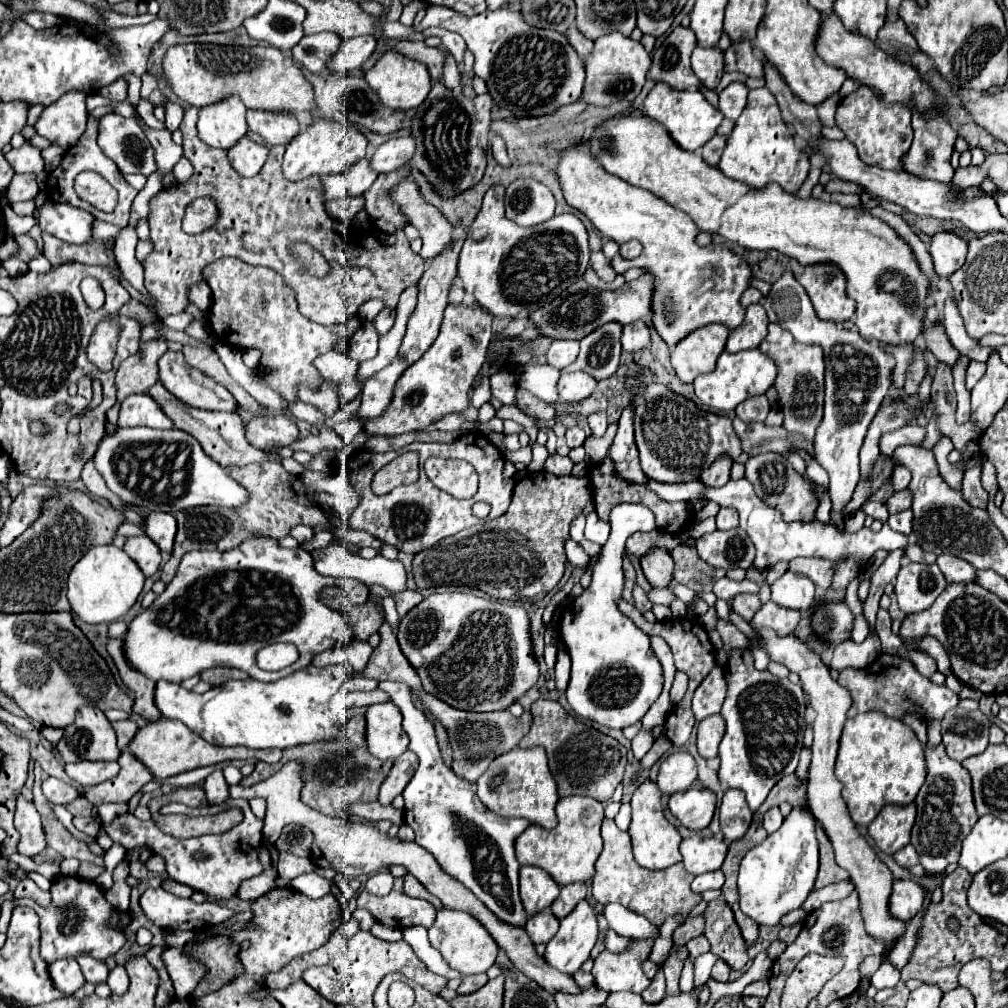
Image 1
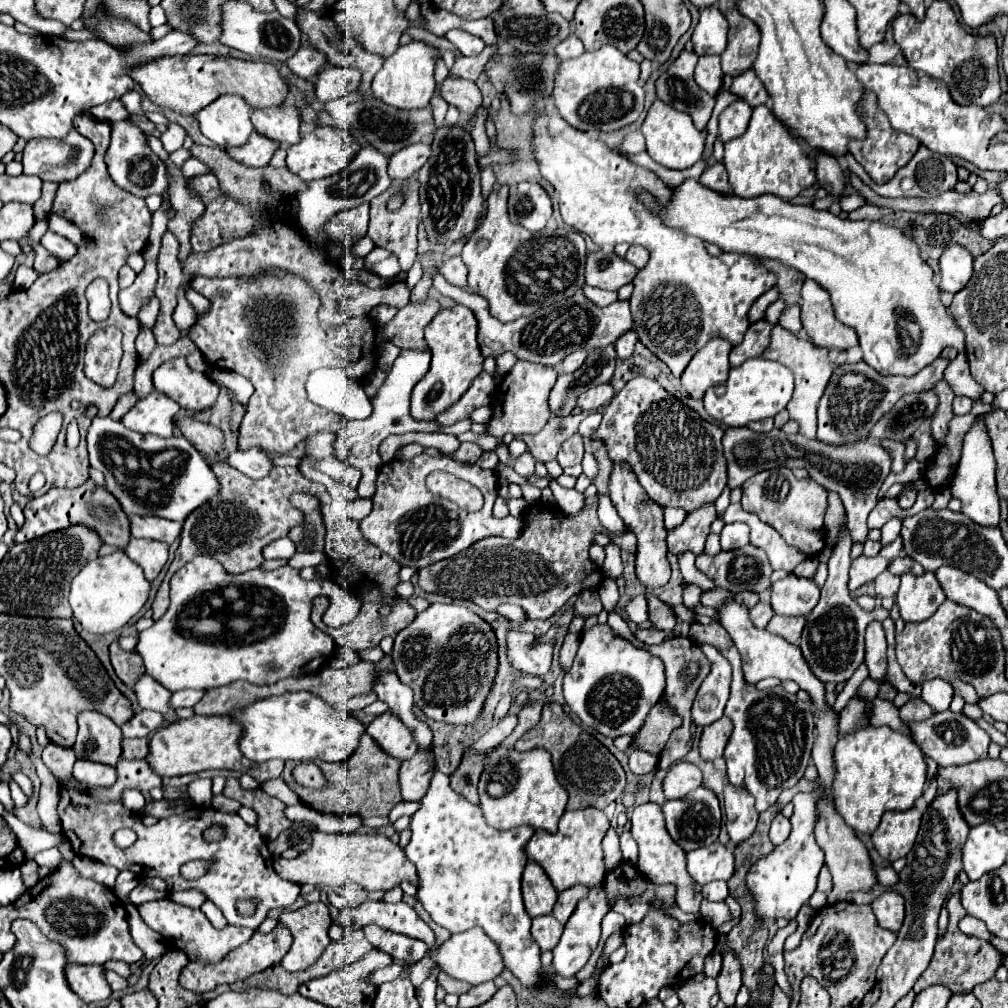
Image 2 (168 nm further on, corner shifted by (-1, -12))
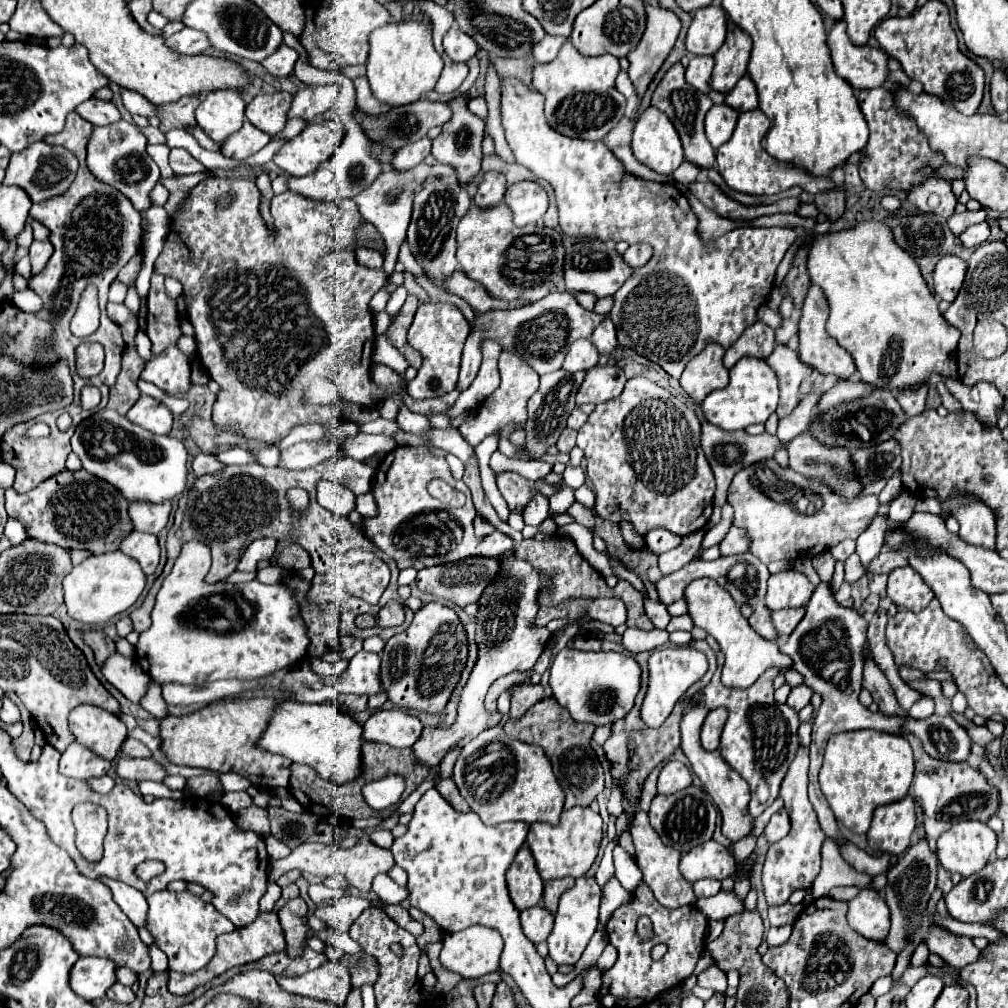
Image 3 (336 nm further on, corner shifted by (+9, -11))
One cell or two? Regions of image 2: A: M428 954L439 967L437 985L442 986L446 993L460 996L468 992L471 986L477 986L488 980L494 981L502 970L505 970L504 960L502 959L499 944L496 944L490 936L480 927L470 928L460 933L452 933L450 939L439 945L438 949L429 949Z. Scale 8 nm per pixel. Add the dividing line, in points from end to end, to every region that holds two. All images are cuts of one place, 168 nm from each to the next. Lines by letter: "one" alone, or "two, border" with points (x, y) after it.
A: two, border (439, 969), (441, 968), (453, 977), (466, 981), (471, 985)

